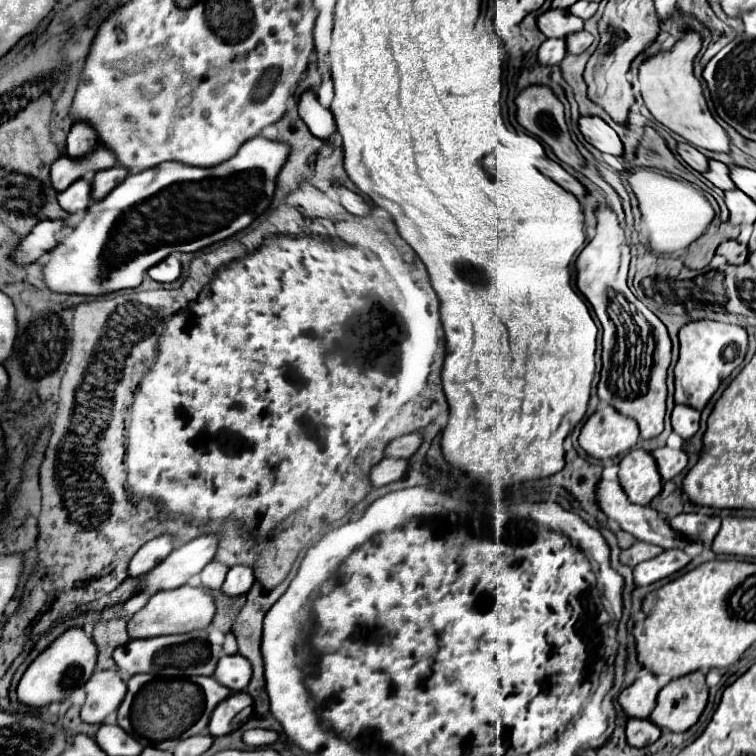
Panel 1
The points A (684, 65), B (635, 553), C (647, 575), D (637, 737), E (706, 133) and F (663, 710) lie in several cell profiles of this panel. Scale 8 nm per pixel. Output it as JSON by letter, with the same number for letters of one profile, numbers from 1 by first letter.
{"A":1,"B":2,"C":3,"D":4,"E":1,"F":5}

